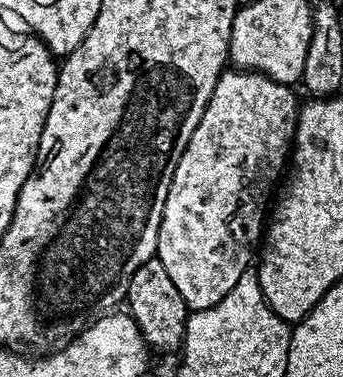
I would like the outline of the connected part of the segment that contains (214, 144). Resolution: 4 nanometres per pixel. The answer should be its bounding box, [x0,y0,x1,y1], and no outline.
[155,68,301,310]

